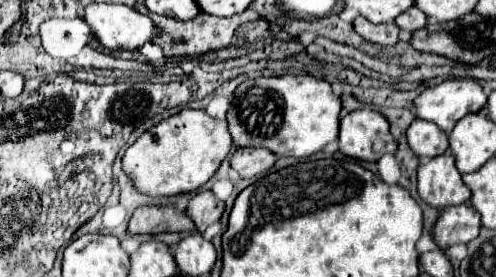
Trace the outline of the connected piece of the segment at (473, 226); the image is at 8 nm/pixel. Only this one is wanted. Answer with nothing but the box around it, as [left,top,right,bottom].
[432,202,480,250]

